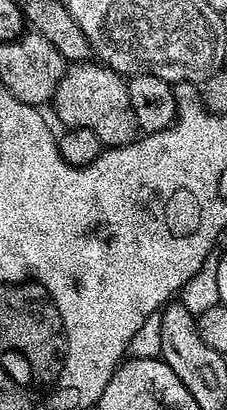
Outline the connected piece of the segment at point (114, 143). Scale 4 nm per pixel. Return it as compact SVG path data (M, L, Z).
M100 62L74 63L72 66L66 67L65 76L59 82L53 95L51 108L57 111L57 116L62 120L65 128L82 128L93 131L106 149L122 148L138 139L139 129L135 110L131 110L131 94L126 77L113 68L106 68Z

